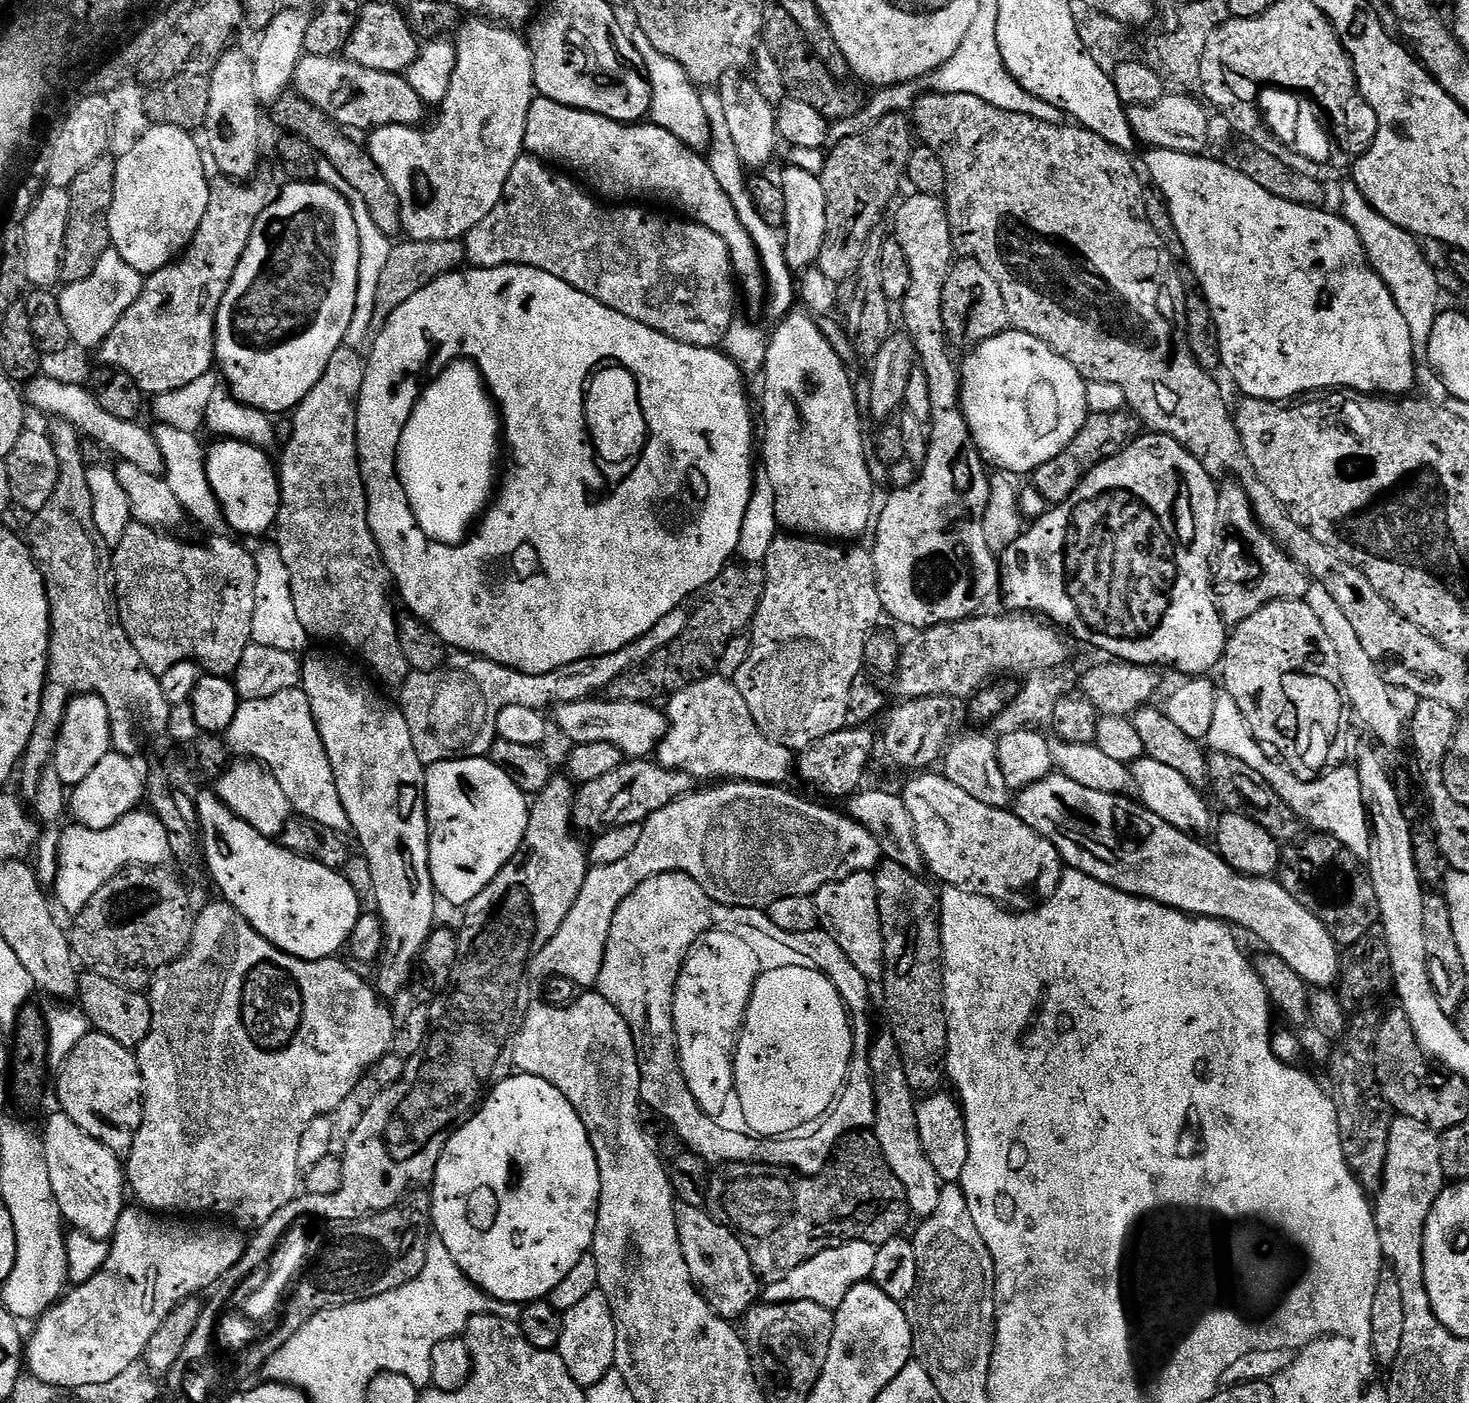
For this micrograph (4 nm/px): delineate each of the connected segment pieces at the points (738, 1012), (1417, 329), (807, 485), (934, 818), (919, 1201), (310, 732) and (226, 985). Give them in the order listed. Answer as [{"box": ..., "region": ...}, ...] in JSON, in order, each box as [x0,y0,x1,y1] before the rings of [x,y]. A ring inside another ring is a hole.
[{"box":[673,935,754,1110],"region":[[[712,935],[704,940],[703,948],[696,956],[688,957],[680,969],[678,990],[673,998],[673,1020],[681,1072],[694,1098],[710,1110],[722,1109],[725,1096],[732,1084],[733,1057],[736,1055],[736,1037],[744,1025],[750,994],[754,991],[754,959],[752,949],[741,944],[736,937]]]},{"box":[1340,178,1442,358],"region":[[[1350,178],[1345,179],[1345,184],[1340,188],[1340,208],[1344,220],[1354,226],[1362,246],[1366,250],[1366,258],[1370,266],[1386,282],[1394,302],[1410,330],[1410,342],[1417,358],[1423,357],[1428,351],[1430,333],[1434,331],[1434,322],[1442,311],[1440,305],[1440,282],[1432,270],[1432,264],[1424,257],[1420,249],[1421,241],[1411,236],[1402,226],[1394,226],[1390,218],[1382,218],[1370,202],[1358,190],[1358,186]]]},{"box":[762,310,874,542],"region":[[[799,310],[800,312],[792,312],[776,329],[771,329],[769,338],[768,338],[768,349],[766,350],[766,362],[764,363],[764,370],[762,373],[762,381],[764,380],[764,472],[763,475],[766,477],[767,482],[770,486],[774,486],[774,510],[776,511],[776,523],[781,529],[787,530],[792,534],[799,534],[801,536],[806,536],[809,538],[831,538],[836,542],[852,542],[855,536],[860,536],[864,531],[869,531],[870,525],[874,520],[874,508],[872,512],[872,487],[874,487],[874,481],[868,465],[870,463],[869,457],[864,457],[864,432],[860,429],[860,412],[862,416],[862,408],[856,405],[856,392],[852,389],[852,380],[848,377],[848,368],[844,365],[844,360],[842,357],[836,353],[836,348],[831,344],[830,341],[824,337],[824,332],[819,328],[817,321],[813,319],[807,311]]]},{"box":[902,774,1062,902],"region":[[[932,774],[913,775],[916,777],[902,789],[902,795],[908,816],[912,819],[918,850],[922,850],[924,867],[941,880],[941,885],[966,890],[997,902],[1012,900],[1035,888],[1040,898],[1047,898],[1056,891],[1062,875],[1062,861],[1058,850],[1049,840],[1030,830],[1026,822],[1017,818],[1015,811],[986,806],[986,802],[978,802],[978,798],[966,794],[962,786],[954,786],[954,782],[947,780],[944,775],[928,775]]]},{"box":[869,1032,942,1218],"region":[[[881,1032],[869,1050],[869,1070],[872,1075],[873,1098],[876,1100],[874,1131],[878,1146],[886,1158],[886,1166],[894,1170],[894,1178],[898,1178],[898,1182],[902,1182],[902,1190],[906,1190],[909,1213],[913,1217],[923,1218],[934,1214],[938,1208],[942,1182],[938,1174],[934,1174],[934,1166],[930,1158],[926,1158],[926,1150],[922,1150],[922,1138],[918,1138],[918,1100],[910,1082],[906,1082],[906,1070],[902,1070],[902,1054],[898,1054],[898,1046],[891,1032]]]},{"box":[226,687,352,834],"region":[[[303,687],[282,690],[274,698],[246,700],[234,714],[234,722],[226,733],[228,747],[244,758],[260,761],[278,778],[286,798],[290,798],[293,813],[307,820],[318,820],[322,826],[341,834],[351,829],[352,823],[338,798],[338,786],[330,758],[326,758],[326,746],[318,734],[314,714]]]},{"box":[126,898,398,1229],"region":[[[216,898],[213,904],[202,907],[196,914],[196,925],[194,926],[194,934],[190,938],[190,946],[184,951],[173,964],[169,964],[155,980],[152,981],[146,992],[148,1001],[150,1002],[150,1010],[152,1011],[152,1025],[150,1026],[150,1034],[146,1034],[146,1038],[141,1042],[140,1047],[135,1049],[136,1061],[140,1067],[140,1073],[144,1079],[144,1117],[142,1118],[142,1126],[138,1130],[138,1134],[134,1138],[132,1148],[126,1154],[126,1184],[132,1192],[137,1196],[139,1203],[149,1210],[155,1210],[160,1214],[192,1214],[188,1212],[213,1212],[216,1216],[229,1216],[241,1229],[255,1229],[257,1226],[270,1222],[270,1218],[274,1218],[274,1214],[278,1214],[278,1210],[282,1210],[282,1206],[286,1206],[291,1200],[295,1200],[302,1188],[302,1173],[298,1166],[298,1150],[302,1142],[302,1134],[306,1134],[306,1130],[320,1116],[328,1116],[332,1114],[335,1108],[340,1108],[344,1104],[344,1099],[355,1090],[360,1084],[360,1079],[375,1066],[383,1056],[393,1051],[396,1042],[396,1029],[398,1027],[397,1017],[392,1017],[392,1012],[387,1008],[385,1001],[379,992],[371,983],[368,984],[355,972],[352,968],[347,968],[340,961],[340,958],[329,958],[326,960],[303,960],[302,958],[294,958],[290,954],[286,954],[282,950],[278,950],[278,946],[274,946],[270,942],[266,942],[266,938],[262,938],[262,934],[258,934],[258,930],[254,930],[254,926],[250,926],[250,922],[246,922],[246,918],[242,918],[242,914],[238,914],[238,910],[234,910],[234,906],[225,904],[223,899]]]}]

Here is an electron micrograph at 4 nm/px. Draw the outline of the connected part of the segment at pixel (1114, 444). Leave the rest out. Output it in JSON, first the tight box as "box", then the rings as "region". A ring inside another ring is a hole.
{"box":[1030,411,1142,506],"region":[[[1131,411],[1115,412],[1114,414],[1090,414],[1084,420],[1084,424],[1074,434],[1074,438],[1058,454],[1058,458],[1050,458],[1050,462],[1042,462],[1035,472],[1031,473],[1030,481],[1036,487],[1036,492],[1044,500],[1049,500],[1049,505],[1055,506],[1064,501],[1082,478],[1094,470],[1103,460],[1109,460],[1114,454],[1118,454],[1128,444],[1131,444],[1137,436],[1141,435],[1142,425]]]}

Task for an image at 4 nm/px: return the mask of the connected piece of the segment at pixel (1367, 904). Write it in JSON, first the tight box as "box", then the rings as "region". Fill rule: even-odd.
{"box":[1279,834,1380,946],"region":[[[1327,834],[1311,835],[1289,843],[1281,851],[1279,882],[1286,894],[1294,898],[1294,902],[1302,902],[1302,906],[1306,906],[1314,918],[1326,925],[1337,945],[1347,946],[1358,942],[1377,927],[1380,918],[1378,898],[1365,865],[1361,857],[1342,846],[1342,842],[1334,837]]]}

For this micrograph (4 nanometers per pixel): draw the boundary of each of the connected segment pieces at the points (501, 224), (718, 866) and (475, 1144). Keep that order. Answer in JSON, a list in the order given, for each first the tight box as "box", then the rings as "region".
[{"box":[463,154,738,348],"region":[[[522,154],[514,162],[510,178],[506,178],[504,196],[498,206],[494,206],[494,210],[463,237],[467,263],[477,268],[528,264],[546,270],[546,274],[562,278],[562,282],[582,290],[590,298],[602,302],[602,306],[618,310],[618,314],[626,314],[626,318],[642,322],[642,326],[650,326],[650,330],[690,346],[716,348],[726,330],[730,330],[736,292],[738,296],[726,242],[722,242],[714,230],[706,230],[706,226],[691,218],[671,220],[660,212],[628,207],[632,206],[605,206],[571,175],[553,170],[531,154]]]},{"box":[531,782,882,990],"region":[[[720,782],[686,794],[670,802],[670,806],[662,806],[662,810],[644,821],[642,838],[626,858],[609,865],[589,867],[586,882],[582,882],[582,890],[578,893],[578,902],[574,902],[574,910],[566,914],[566,922],[558,926],[558,934],[554,934],[543,950],[532,957],[531,979],[536,981],[544,980],[547,976],[561,976],[577,984],[580,990],[591,989],[602,974],[606,942],[610,938],[610,926],[618,906],[634,890],[638,890],[642,882],[663,872],[681,872],[694,878],[694,882],[706,890],[709,898],[719,904],[766,910],[778,898],[815,897],[816,891],[830,882],[845,880],[855,872],[872,872],[876,869],[882,853],[878,838],[874,838],[866,826],[843,811],[835,812],[832,808],[811,804],[786,789],[770,784]]]},{"box":[430,1074,600,1306],"region":[[[513,1074],[508,1079],[496,1085],[487,1096],[484,1097],[479,1108],[472,1113],[459,1130],[446,1142],[446,1150],[442,1150],[442,1158],[436,1167],[436,1177],[430,1185],[432,1197],[432,1226],[435,1235],[442,1242],[446,1242],[446,1250],[450,1250],[450,1258],[458,1262],[461,1272],[464,1273],[470,1283],[486,1296],[491,1296],[493,1301],[505,1300],[508,1304],[523,1306],[532,1303],[533,1300],[542,1300],[551,1297],[554,1286],[578,1266],[583,1256],[589,1255],[596,1229],[598,1218],[598,1202],[600,1201],[600,1175],[598,1174],[598,1158],[594,1154],[594,1146],[590,1146],[590,1138],[586,1134],[586,1126],[582,1126],[582,1118],[566,1102],[566,1098],[550,1082],[542,1078]]]}]

